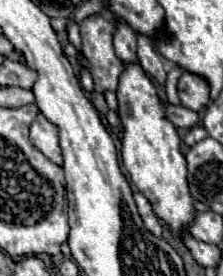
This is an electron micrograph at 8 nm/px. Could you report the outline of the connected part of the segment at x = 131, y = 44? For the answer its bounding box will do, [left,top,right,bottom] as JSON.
[115,20,137,64]

